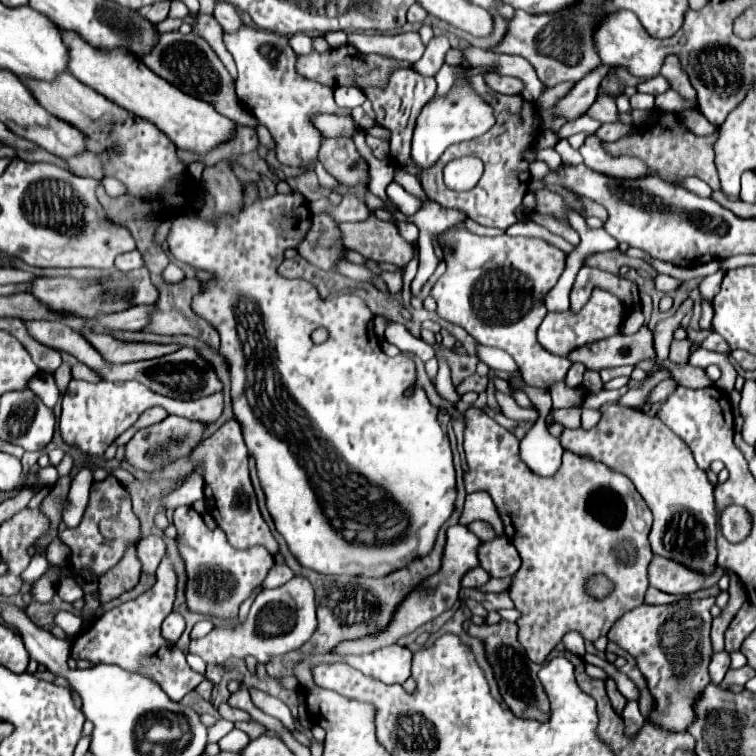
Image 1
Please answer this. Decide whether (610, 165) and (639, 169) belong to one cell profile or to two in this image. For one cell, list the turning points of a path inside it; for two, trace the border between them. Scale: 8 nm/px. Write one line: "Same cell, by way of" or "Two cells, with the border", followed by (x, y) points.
Same cell, by way of (624, 165)

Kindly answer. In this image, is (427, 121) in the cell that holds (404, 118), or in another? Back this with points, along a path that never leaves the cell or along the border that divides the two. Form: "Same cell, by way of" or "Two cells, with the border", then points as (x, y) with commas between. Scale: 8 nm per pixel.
Two cells, with the border (418, 175), (411, 157), (411, 141), (417, 115), (432, 99)

